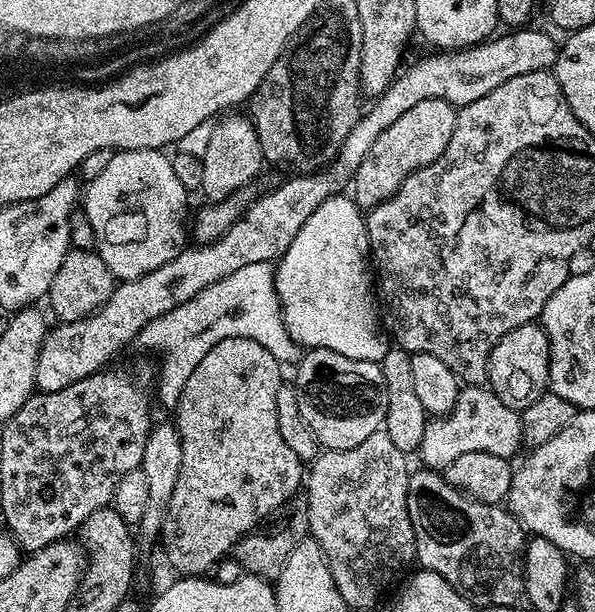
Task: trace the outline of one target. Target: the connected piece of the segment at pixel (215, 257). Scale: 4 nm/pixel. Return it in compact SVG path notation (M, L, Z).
M523 26L518 30L507 30L504 36L496 35L481 44L458 50L439 50L436 56L423 56L416 64L408 63L396 76L394 82L379 96L374 97L375 104L360 115L357 126L349 130L349 138L335 155L335 159L318 172L292 175L292 180L276 186L272 192L264 194L260 200L252 199L244 207L243 215L234 220L224 236L213 244L199 244L184 247L165 266L157 266L141 278L124 280L116 283L111 296L103 307L91 313L83 320L74 320L68 324L56 323L48 331L39 351L35 387L41 392L65 390L73 382L106 369L111 359L138 337L139 331L149 322L161 318L177 306L189 302L205 286L224 280L229 274L241 270L243 264L271 264L278 261L283 251L297 238L297 230L305 226L309 214L330 196L344 191L352 183L357 166L365 162L365 154L373 142L377 142L385 129L393 126L405 110L417 106L417 102L426 100L444 100L456 106L477 102L489 90L497 90L501 82L509 82L517 74L542 72L550 69L559 56L560 45L547 32L539 28Z

